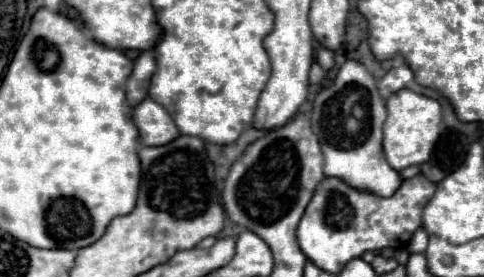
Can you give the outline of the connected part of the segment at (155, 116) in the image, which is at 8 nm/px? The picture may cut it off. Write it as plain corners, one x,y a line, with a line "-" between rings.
145,99
145,103
133,109
133,121
145,147
167,145
179,137
177,125
173,123
171,115
153,99

